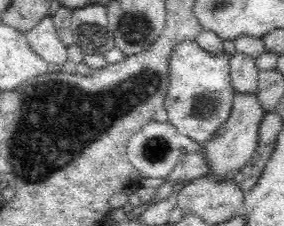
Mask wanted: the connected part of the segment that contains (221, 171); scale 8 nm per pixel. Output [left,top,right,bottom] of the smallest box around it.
[202,92,266,181]

